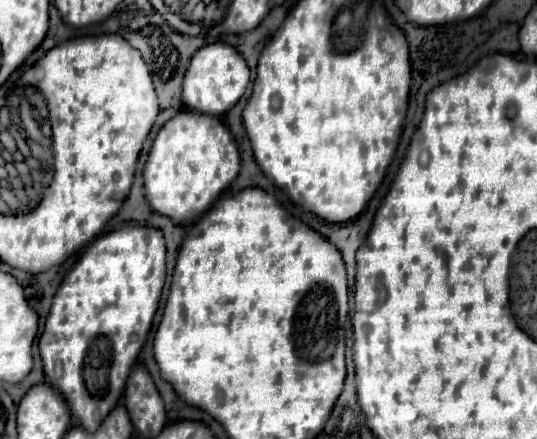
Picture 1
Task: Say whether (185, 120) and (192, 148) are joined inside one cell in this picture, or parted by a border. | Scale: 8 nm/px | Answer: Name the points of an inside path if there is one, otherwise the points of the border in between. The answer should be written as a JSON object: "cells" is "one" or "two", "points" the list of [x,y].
{"cells":"one","points":[[191,130]]}

